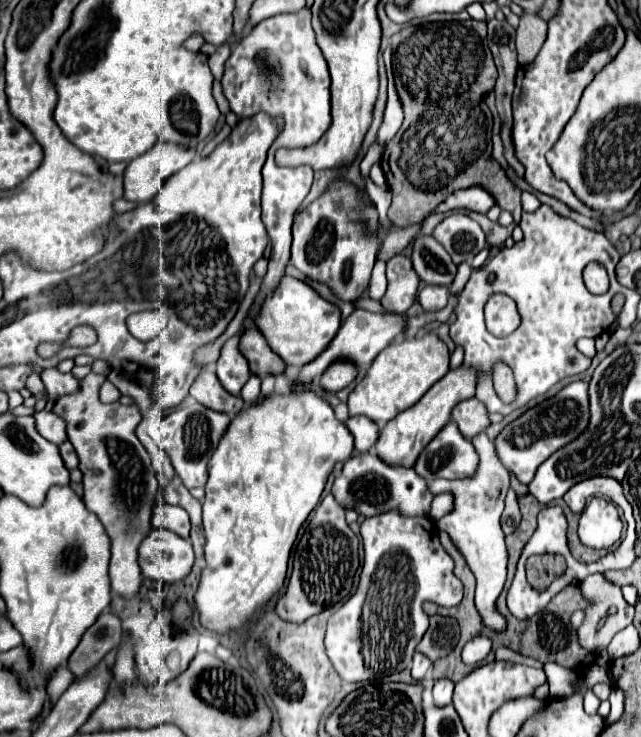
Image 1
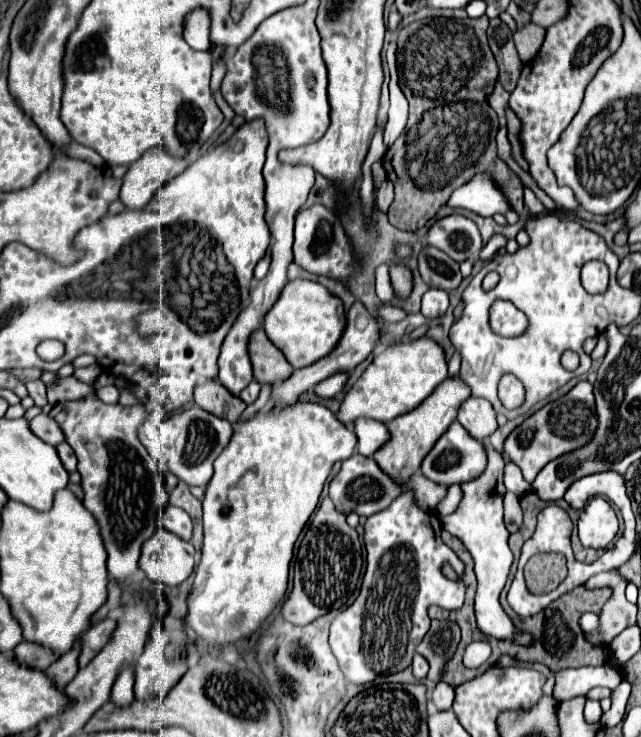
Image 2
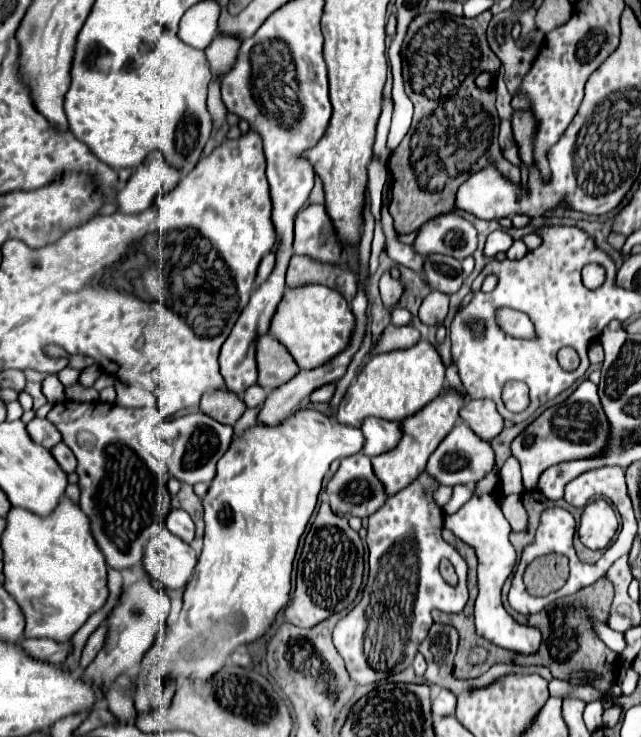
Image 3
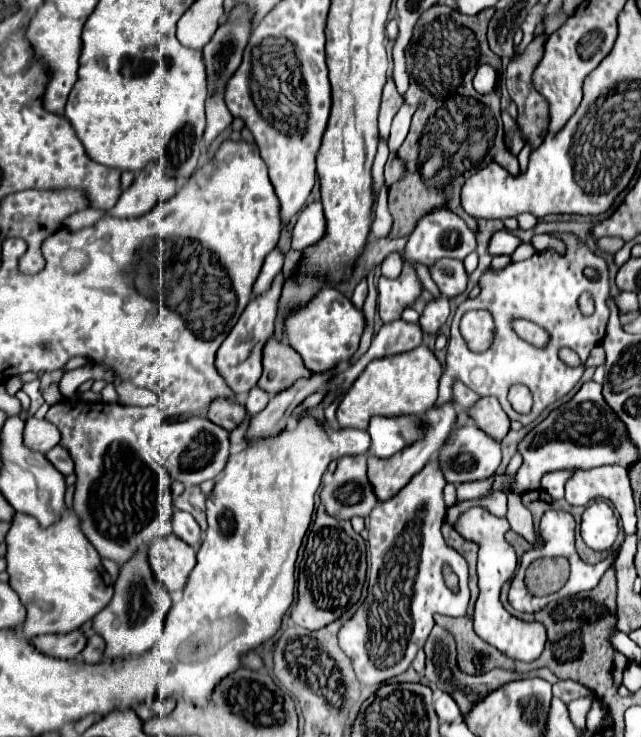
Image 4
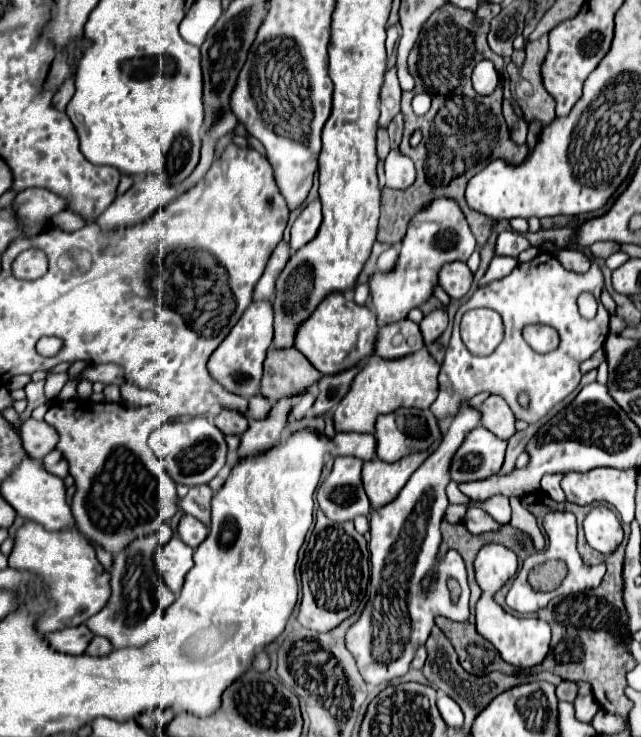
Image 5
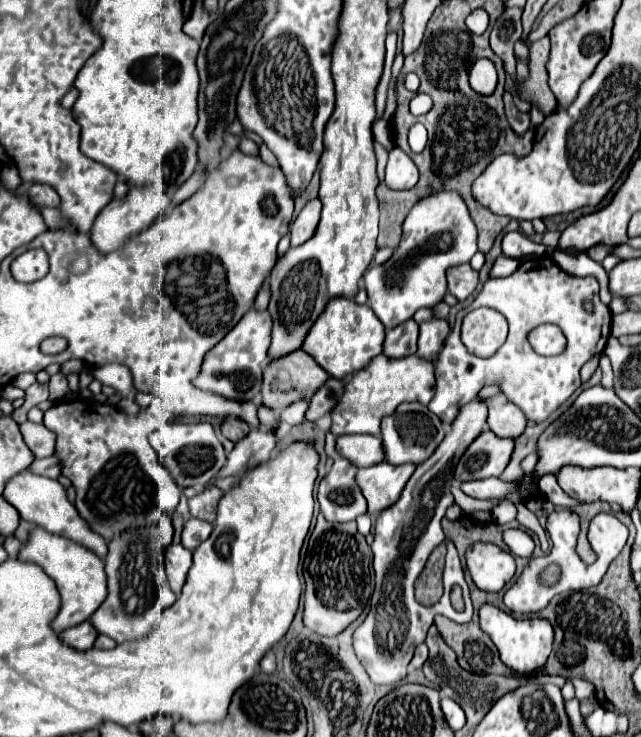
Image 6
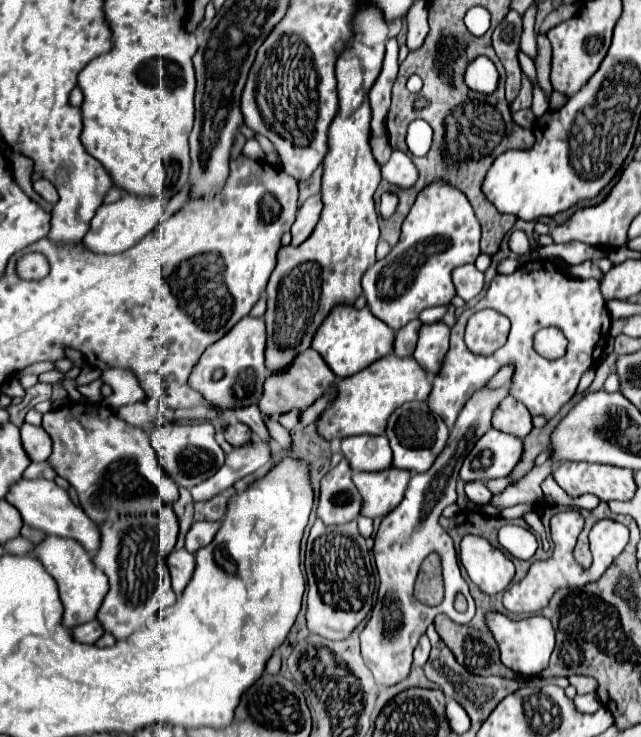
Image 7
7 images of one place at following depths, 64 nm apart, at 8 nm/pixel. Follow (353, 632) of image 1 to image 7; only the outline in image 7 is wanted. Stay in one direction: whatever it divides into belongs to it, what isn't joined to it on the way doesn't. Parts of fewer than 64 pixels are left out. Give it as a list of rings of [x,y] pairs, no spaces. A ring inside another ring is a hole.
[[[506,386],[498,388],[498,390],[482,388],[480,392],[476,392],[476,396],[472,396],[464,404],[454,428],[450,430],[450,436],[448,436],[446,446],[440,452],[440,456],[434,460],[434,464],[426,472],[412,476],[412,480],[406,488],[404,500],[392,512],[388,512],[380,522],[380,528],[378,528],[376,538],[374,538],[374,548],[372,548],[374,560],[376,560],[376,570],[378,570],[378,576],[380,576],[378,602],[372,608],[368,624],[360,632],[360,652],[362,652],[366,666],[374,674],[376,684],[392,686],[392,684],[402,682],[410,674],[412,652],[414,652],[420,636],[432,624],[436,614],[440,614],[440,612],[448,614],[448,618],[452,618],[458,624],[464,624],[464,622],[468,624],[474,618],[474,600],[468,592],[466,580],[460,574],[458,554],[454,550],[454,542],[444,532],[444,528],[438,524],[438,520],[442,516],[442,510],[456,502],[456,478],[458,478],[460,464],[464,462],[464,456],[472,450],[476,440],[492,428],[492,424],[490,424],[492,412],[504,396],[508,396]],[[430,552],[438,552],[442,556],[446,594],[444,594],[444,600],[442,600],[440,606],[426,606],[426,604],[420,604],[414,598],[416,574],[420,570],[422,560]],[[456,592],[462,592],[466,596],[466,600],[468,600],[466,612],[454,610]],[[396,612],[398,612],[400,618],[392,616]],[[384,626],[400,626],[400,628],[386,634]]]

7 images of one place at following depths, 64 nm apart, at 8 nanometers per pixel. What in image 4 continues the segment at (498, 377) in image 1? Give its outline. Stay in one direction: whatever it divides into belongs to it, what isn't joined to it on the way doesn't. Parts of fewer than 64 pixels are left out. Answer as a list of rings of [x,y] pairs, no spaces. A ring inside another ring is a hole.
[[[514,384],[512,388],[510,388],[510,406],[516,410],[516,412],[520,412],[520,414],[524,414],[524,412],[528,412],[530,408],[532,408],[532,394],[530,394],[530,390],[528,388],[524,388],[522,384]]]

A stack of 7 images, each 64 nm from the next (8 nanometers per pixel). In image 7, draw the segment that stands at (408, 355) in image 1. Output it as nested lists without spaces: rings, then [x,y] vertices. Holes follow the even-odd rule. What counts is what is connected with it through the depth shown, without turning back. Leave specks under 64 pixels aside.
[[[384,356],[356,376],[340,380],[338,396],[324,412],[326,424],[322,426],[322,436],[332,440],[358,434],[384,434],[384,422],[400,404],[410,400],[428,400],[430,390],[432,382],[428,380],[428,372],[412,356]]]

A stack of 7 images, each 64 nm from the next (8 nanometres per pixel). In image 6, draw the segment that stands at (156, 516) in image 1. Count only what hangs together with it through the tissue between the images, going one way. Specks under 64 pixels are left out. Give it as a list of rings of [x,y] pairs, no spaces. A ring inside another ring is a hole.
[[[190,518],[184,522],[184,530],[182,530],[182,544],[188,550],[194,550],[200,542],[204,542],[212,532],[212,524],[198,520],[198,518]]]

